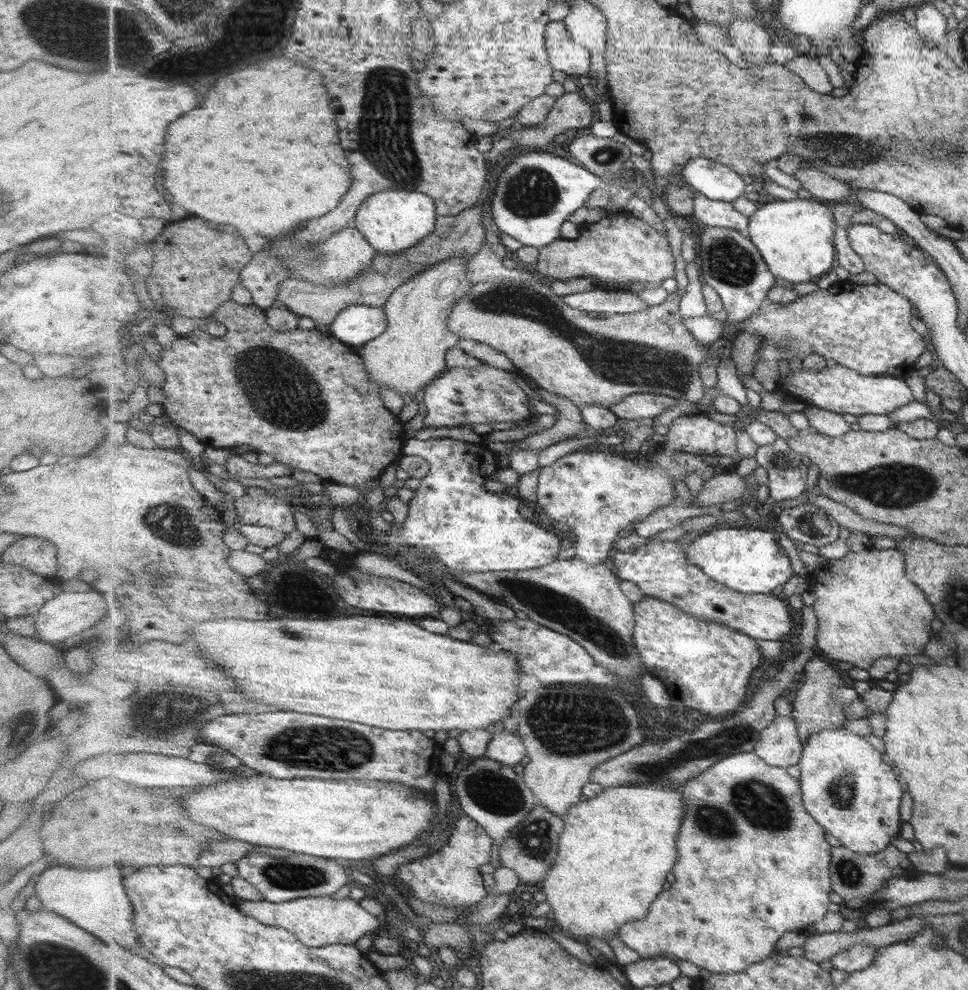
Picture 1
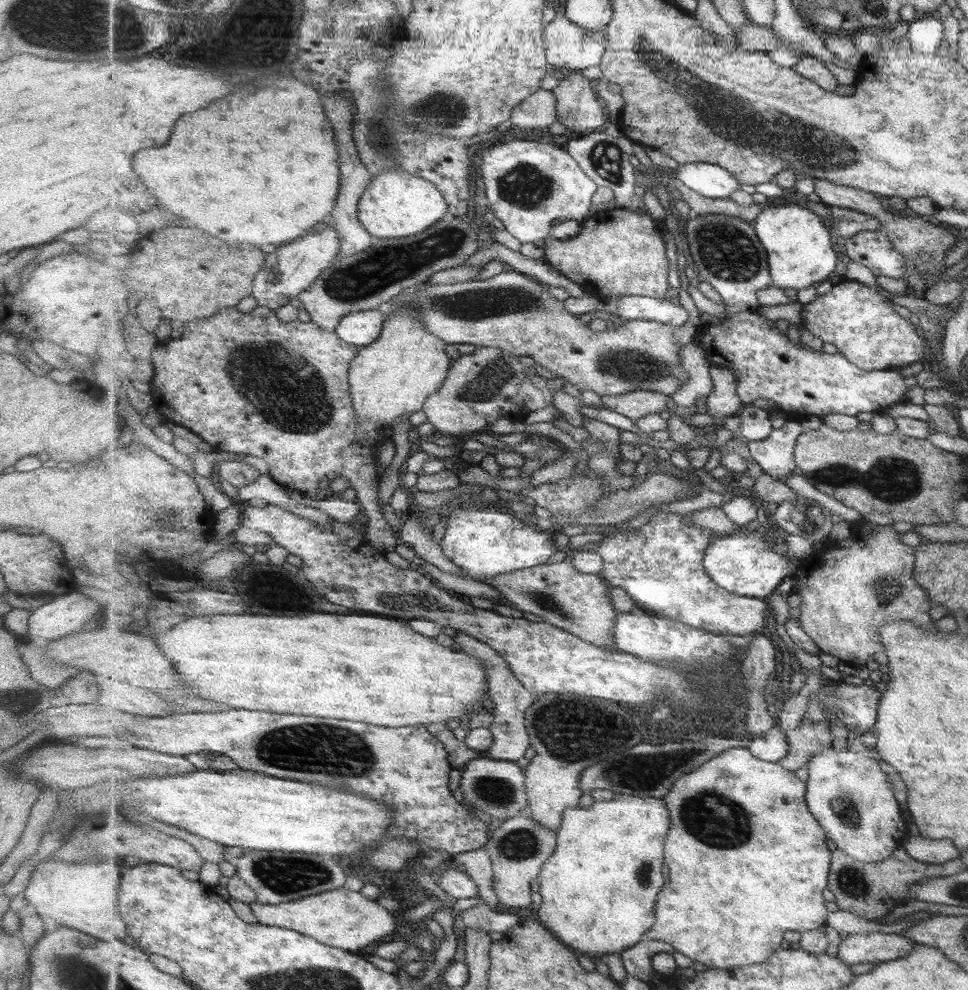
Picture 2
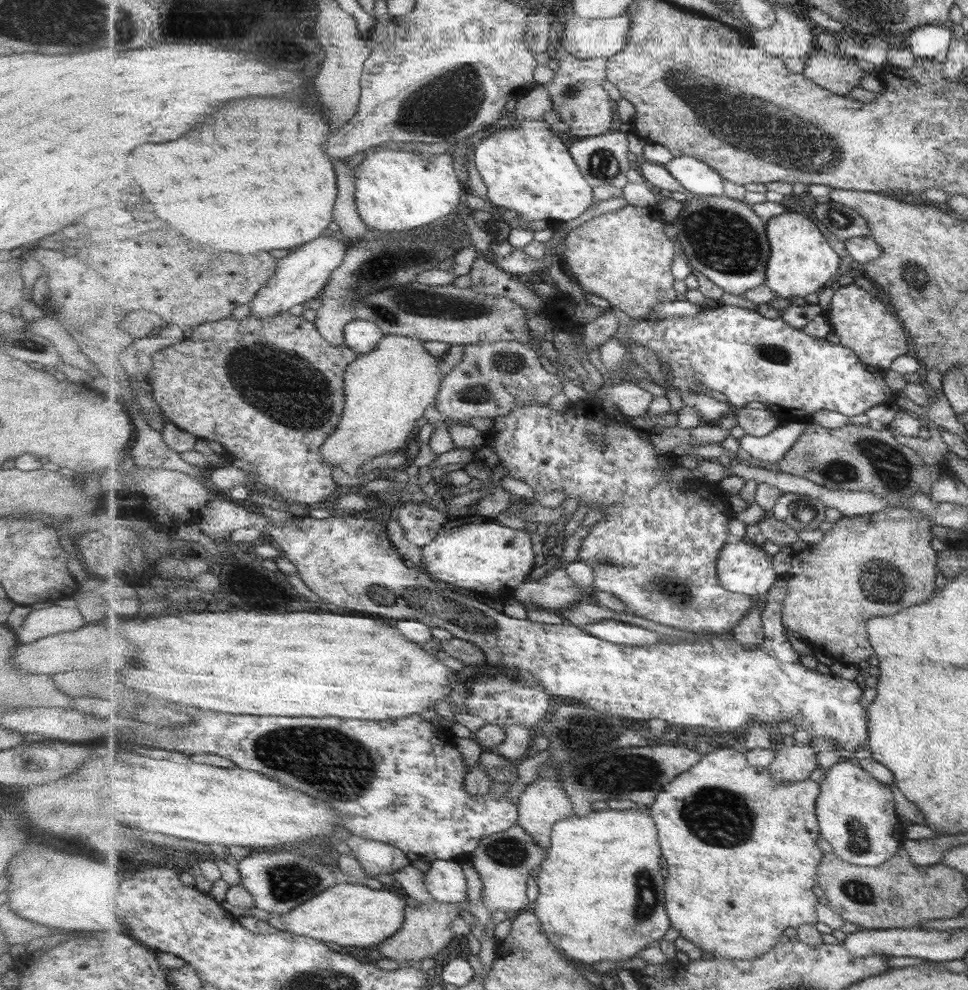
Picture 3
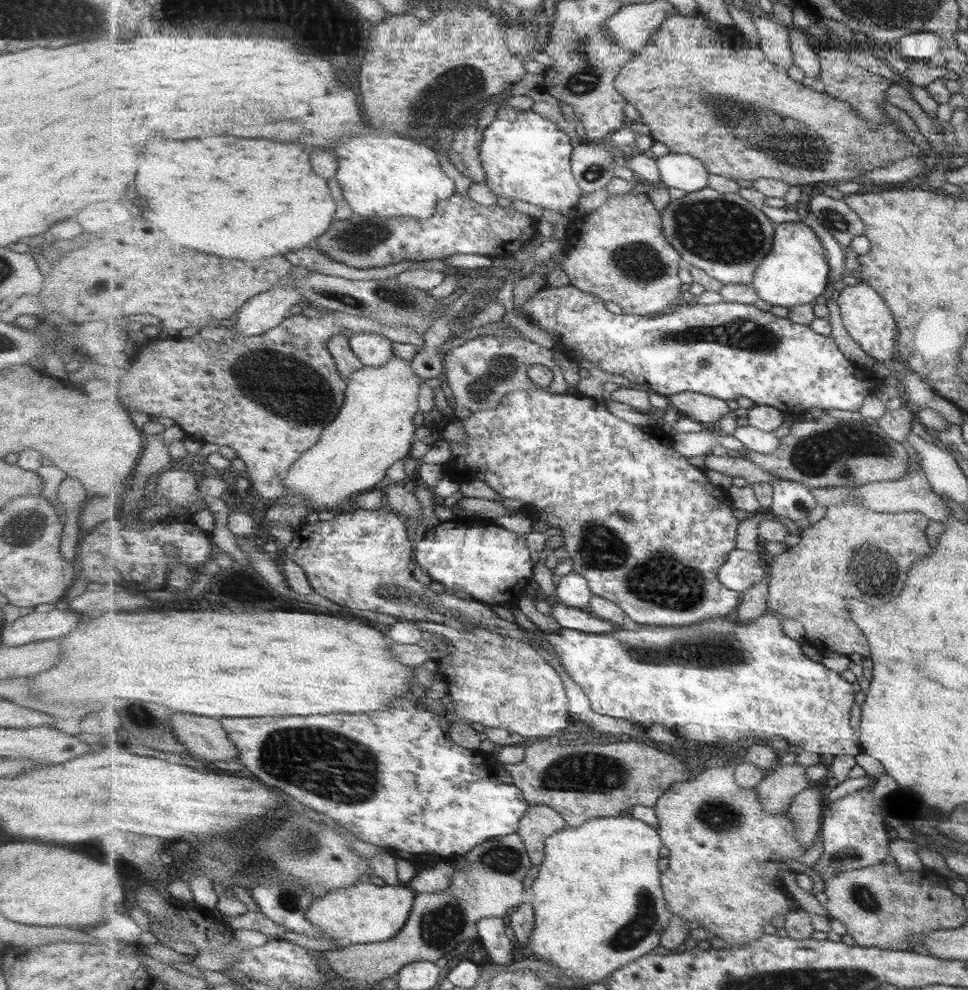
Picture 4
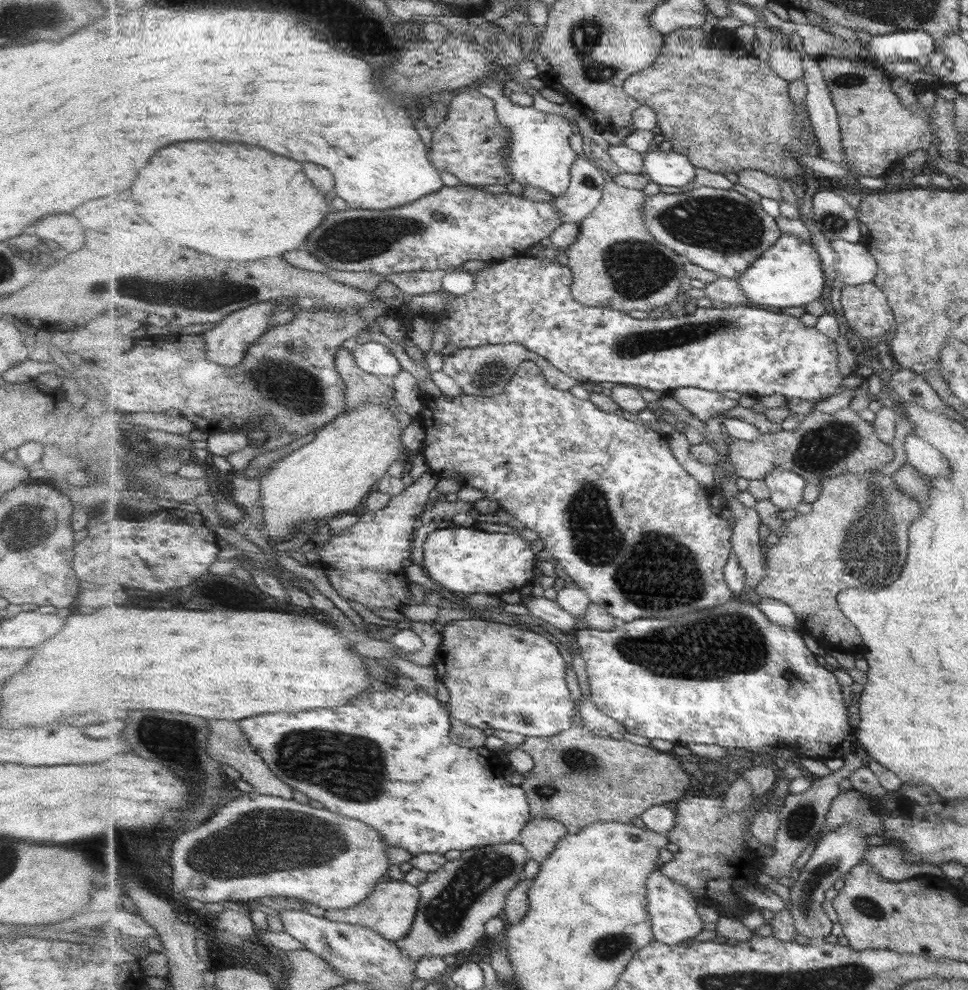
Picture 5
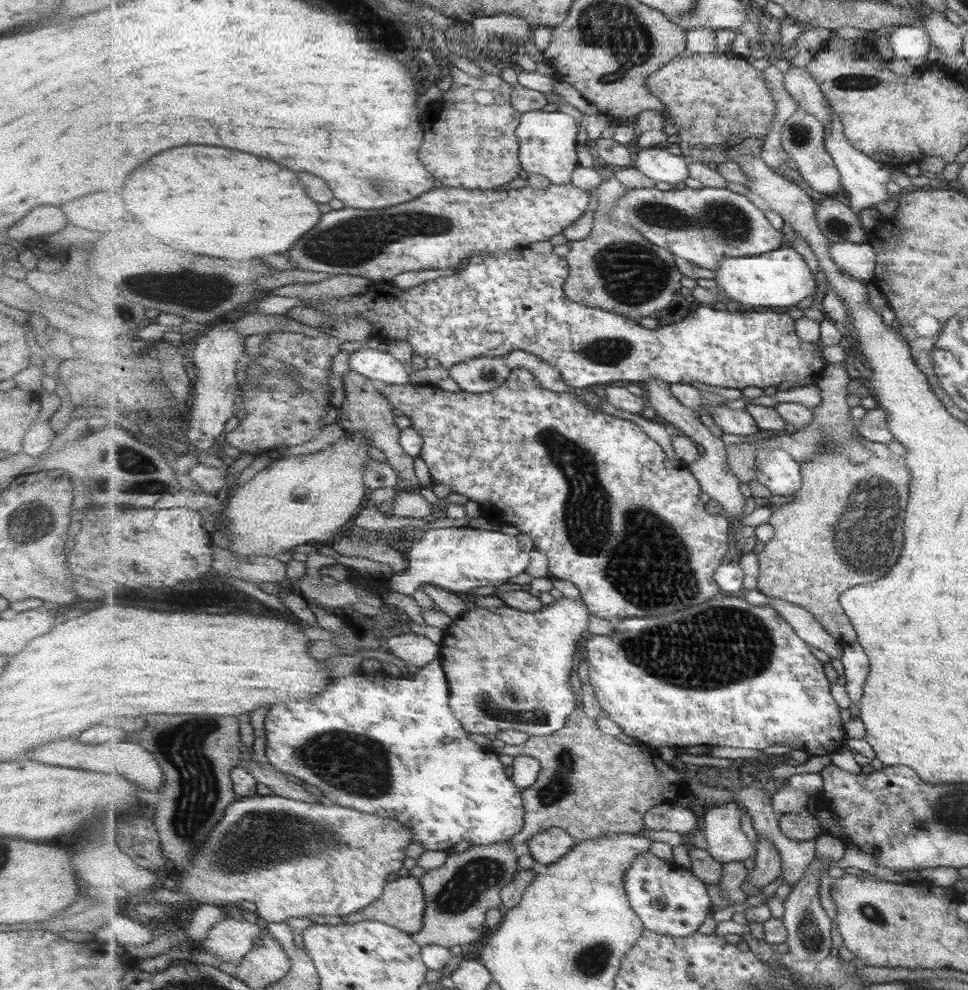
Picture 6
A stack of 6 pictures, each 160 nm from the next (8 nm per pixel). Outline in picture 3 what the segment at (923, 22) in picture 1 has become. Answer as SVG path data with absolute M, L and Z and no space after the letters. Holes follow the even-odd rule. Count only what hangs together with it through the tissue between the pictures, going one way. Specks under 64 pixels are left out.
M921 25L911 29L908 41L913 56L922 62L945 59L952 31L948 26Z

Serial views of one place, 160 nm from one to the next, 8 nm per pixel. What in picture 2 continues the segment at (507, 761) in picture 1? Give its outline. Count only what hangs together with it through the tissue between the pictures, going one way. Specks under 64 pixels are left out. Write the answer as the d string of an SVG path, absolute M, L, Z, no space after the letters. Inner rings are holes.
M457 633L455 637L456 641L453 648L459 648L459 652L465 652L465 654L477 658L477 660L483 660L483 666L488 672L488 679L492 688L490 700L495 704L494 724L490 727L494 737L494 743L488 750L490 758L511 762L521 760L525 756L525 752L529 750L529 746L531 746L529 733L527 733L527 727L525 727L525 713L535 702L537 694L523 686L523 683L515 676L509 664L487 643L463 633Z

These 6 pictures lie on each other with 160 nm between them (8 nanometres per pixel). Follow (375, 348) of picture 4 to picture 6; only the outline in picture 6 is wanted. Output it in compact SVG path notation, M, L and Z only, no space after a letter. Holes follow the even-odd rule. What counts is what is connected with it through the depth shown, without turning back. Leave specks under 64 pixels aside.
M363 346L350 355L349 366L380 385L403 385L412 382L411 374L407 374L405 366L387 351Z

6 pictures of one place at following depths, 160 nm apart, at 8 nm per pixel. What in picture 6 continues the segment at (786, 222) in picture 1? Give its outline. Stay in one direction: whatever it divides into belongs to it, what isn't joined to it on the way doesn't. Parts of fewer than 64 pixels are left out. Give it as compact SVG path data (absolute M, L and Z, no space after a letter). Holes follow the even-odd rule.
M784 244L779 250L767 252L760 256L745 256L739 259L725 259L716 270L716 282L726 290L729 298L735 299L747 306L797 306L805 298L817 292L817 280L810 264L794 247Z

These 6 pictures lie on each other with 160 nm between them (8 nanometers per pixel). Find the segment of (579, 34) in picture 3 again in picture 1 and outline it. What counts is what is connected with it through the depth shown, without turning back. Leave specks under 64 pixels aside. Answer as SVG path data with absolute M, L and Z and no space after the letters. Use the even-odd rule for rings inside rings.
M563 20L551 22L546 28L546 49L554 70L566 72L575 79L591 75L590 50L572 39Z

